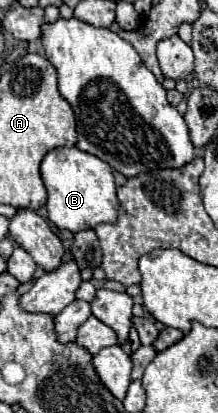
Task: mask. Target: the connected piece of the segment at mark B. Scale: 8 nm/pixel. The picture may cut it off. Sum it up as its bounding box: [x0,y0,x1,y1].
[43,148,117,232]

